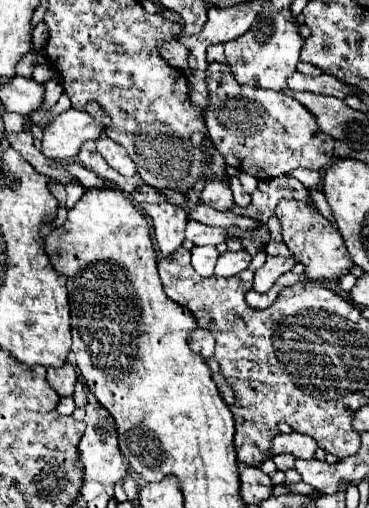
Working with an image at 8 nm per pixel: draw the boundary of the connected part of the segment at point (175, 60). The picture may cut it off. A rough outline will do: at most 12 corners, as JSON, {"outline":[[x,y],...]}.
{"outline":[[180,41],[158,47],[178,71],[188,69],[188,51]]}

